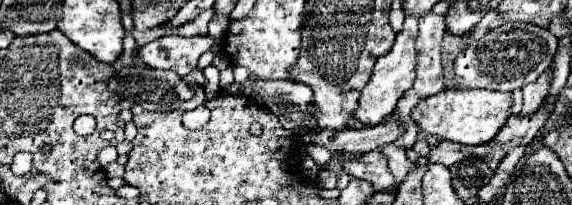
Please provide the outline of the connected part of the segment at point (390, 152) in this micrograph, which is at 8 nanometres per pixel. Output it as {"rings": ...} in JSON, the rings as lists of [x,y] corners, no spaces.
{"rings":[[[393,143],[391,145],[385,145],[383,147],[383,155],[389,159],[389,171],[393,173],[393,177],[397,179],[397,185],[405,181],[405,175],[409,173],[409,161],[405,157],[405,149],[401,147],[395,147]]]}

